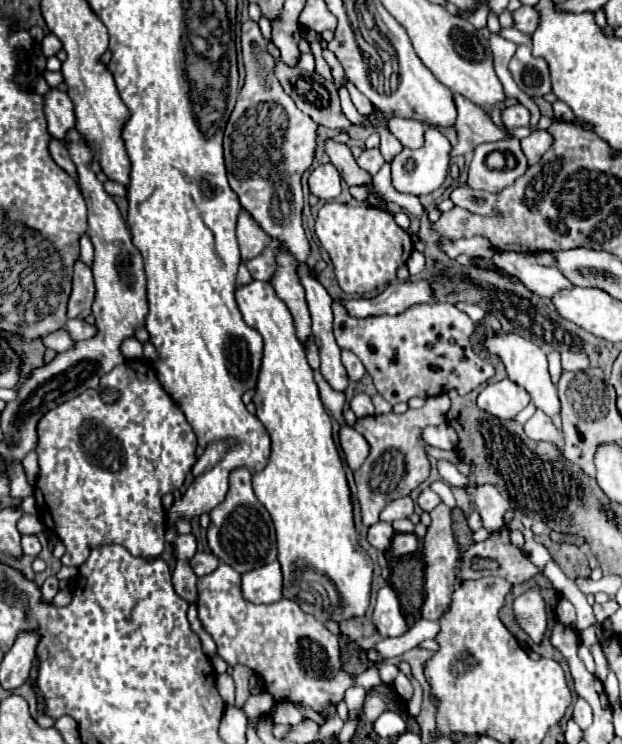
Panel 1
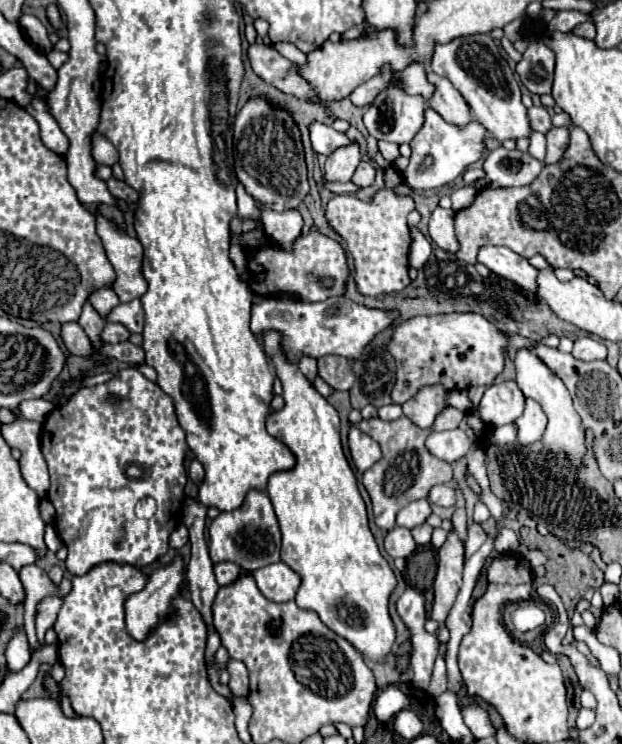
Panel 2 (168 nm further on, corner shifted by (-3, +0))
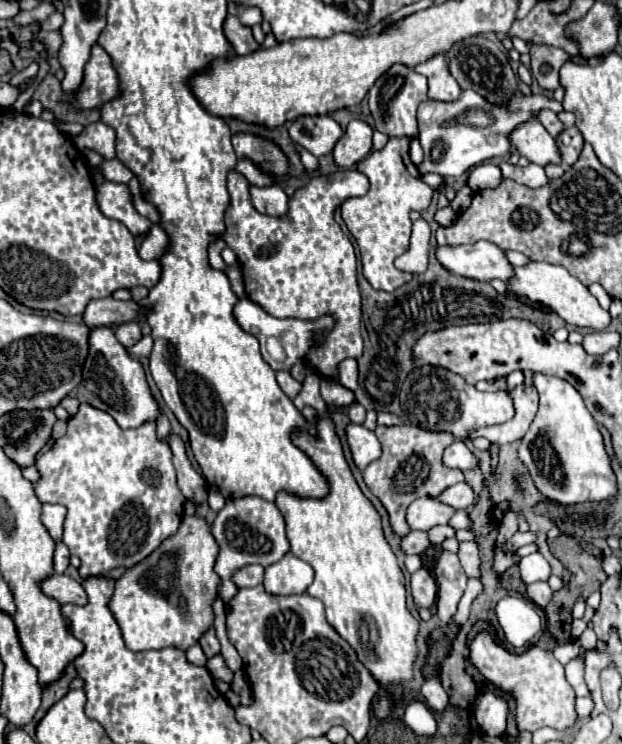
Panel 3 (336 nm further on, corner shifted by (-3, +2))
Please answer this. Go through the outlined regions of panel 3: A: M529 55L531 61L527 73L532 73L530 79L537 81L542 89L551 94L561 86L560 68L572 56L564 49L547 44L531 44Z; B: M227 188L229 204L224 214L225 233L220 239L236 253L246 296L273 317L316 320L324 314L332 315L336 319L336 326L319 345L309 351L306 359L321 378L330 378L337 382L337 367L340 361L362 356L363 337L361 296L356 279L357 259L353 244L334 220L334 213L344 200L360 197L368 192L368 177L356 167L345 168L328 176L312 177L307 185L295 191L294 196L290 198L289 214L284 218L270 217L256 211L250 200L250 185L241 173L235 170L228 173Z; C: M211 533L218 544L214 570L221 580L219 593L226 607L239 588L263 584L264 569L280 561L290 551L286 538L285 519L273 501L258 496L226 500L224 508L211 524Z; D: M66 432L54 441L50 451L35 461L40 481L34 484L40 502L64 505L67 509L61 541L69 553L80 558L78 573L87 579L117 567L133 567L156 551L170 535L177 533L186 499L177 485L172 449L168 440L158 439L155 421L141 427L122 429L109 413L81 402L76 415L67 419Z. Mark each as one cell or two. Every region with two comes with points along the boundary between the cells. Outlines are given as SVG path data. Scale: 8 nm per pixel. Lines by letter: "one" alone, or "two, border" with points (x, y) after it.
A: one
B: one
C: two, border (264, 567), (261, 564), (254, 563), (245, 564), (240, 567), (230, 578), (239, 587)
D: one

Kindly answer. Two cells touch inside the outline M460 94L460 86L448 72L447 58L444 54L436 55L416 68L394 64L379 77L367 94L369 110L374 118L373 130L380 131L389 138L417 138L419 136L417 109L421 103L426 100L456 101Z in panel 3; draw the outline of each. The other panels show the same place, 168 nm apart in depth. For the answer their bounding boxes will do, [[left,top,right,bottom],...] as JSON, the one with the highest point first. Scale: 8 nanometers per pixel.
[[415,54,460,102],[367,64,428,138]]

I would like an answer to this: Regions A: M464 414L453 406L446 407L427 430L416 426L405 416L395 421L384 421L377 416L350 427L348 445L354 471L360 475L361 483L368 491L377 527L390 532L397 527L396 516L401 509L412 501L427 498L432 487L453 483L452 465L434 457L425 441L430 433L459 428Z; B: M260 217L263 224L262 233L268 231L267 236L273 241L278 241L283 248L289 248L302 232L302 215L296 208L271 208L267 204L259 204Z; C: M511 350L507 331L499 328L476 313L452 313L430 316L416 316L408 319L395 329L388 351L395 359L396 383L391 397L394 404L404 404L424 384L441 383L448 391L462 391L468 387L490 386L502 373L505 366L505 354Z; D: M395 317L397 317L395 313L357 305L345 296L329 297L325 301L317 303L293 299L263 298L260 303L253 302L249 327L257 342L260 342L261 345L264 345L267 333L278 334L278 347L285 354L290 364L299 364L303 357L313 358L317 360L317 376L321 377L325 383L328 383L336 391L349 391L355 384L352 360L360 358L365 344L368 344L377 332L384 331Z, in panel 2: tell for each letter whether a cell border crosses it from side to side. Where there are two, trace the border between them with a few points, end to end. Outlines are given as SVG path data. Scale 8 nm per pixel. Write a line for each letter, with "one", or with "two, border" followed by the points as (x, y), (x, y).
A: two, border (358, 425), (380, 447), (381, 451), (381, 457), (360, 475)
B: one
C: one
D: two, border (317, 360), (325, 354), (338, 354), (345, 356), (351, 362)

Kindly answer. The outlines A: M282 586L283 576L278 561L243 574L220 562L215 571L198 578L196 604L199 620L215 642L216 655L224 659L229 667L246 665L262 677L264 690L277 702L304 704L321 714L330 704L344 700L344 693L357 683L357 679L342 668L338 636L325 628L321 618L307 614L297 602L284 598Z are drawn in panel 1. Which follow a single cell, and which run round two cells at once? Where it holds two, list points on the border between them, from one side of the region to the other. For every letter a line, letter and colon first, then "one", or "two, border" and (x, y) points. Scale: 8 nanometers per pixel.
A: two, border (241, 574), (241, 595), (248, 601), (269, 604), (283, 597)

